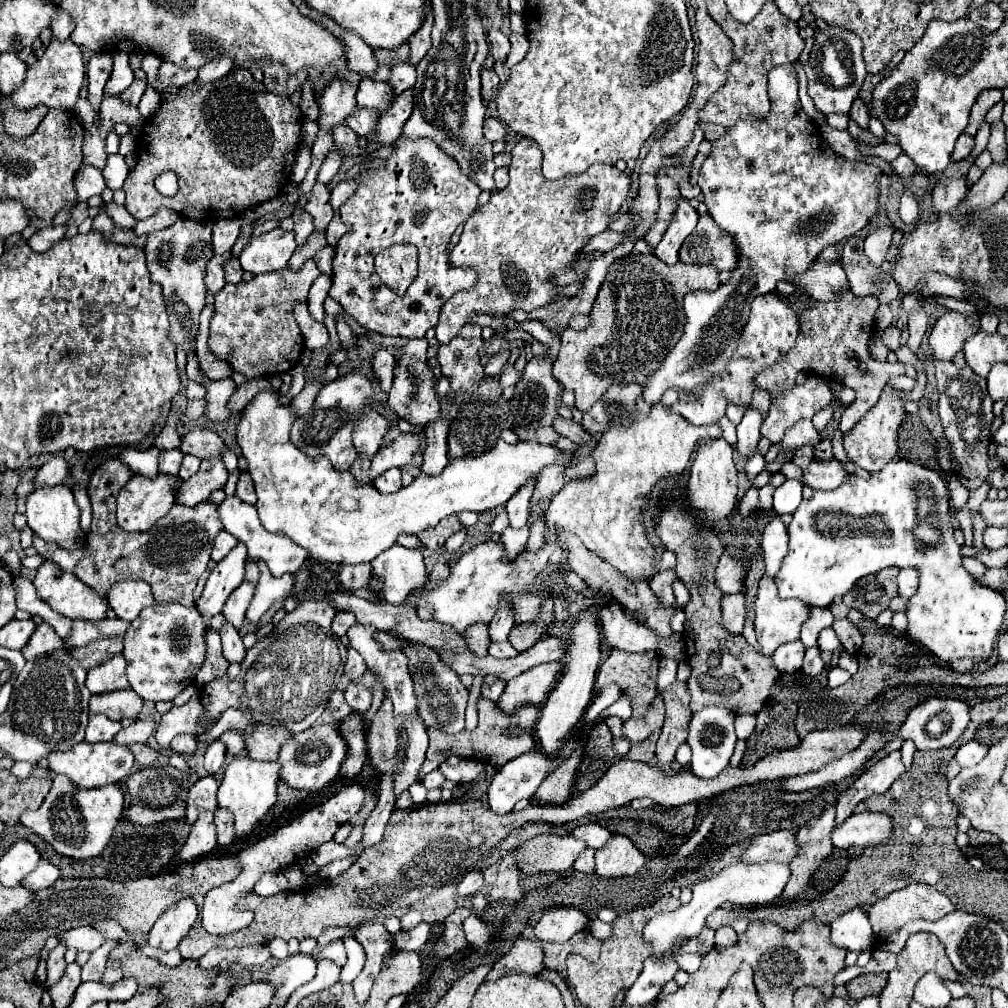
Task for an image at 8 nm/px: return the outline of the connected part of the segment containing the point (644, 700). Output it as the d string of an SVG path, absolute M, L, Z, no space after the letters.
M612 651L610 657L600 665L598 673L596 673L596 693L600 693L602 687L616 683L620 685L622 693L630 699L632 703L632 717L644 717L644 713L648 711L650 703L656 697L655 679L658 672L658 655L655 651L646 651L642 653L624 653L624 651Z

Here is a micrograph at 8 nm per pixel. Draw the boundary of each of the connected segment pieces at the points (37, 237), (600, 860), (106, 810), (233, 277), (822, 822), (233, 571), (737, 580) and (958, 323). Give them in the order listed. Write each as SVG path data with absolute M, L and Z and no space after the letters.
M58 225L58 227L46 227L46 229L40 229L38 233L34 233L30 239L28 239L28 245L36 251L36 253L44 253L48 251L54 243L62 241L64 235L68 231L68 225Z
M614 833L608 845L596 851L596 873L602 877L634 875L644 861L644 853L640 853L628 837Z
M56 775L52 789L36 811L24 811L20 823L48 841L58 853L72 859L92 859L108 845L116 823L122 817L124 795L118 785L102 785L96 789L78 789L68 777Z
M230 257L224 265L224 273L226 273L226 281L228 283L240 283L242 281L242 267L238 263L238 257Z
M828 805L818 817L812 817L806 825L798 827L800 853L792 859L792 877L780 895L780 901L796 901L804 897L804 889L810 883L812 873L832 853L830 833L834 829L834 805Z
M238 543L236 549L232 549L230 555L226 555L216 567L212 569L202 595L196 601L196 609L200 611L204 619L204 629L210 629L210 619L218 613L222 613L224 603L228 595L244 581L244 565L246 565L246 547L244 543Z
M726 553L718 559L716 571L714 571L714 581L716 587L722 593L740 593L742 591L742 581L744 581L744 563L738 559L728 557Z
M946 311L934 325L928 345L934 359L952 361L954 355L962 349L964 341L980 329L980 315L962 315L956 311Z

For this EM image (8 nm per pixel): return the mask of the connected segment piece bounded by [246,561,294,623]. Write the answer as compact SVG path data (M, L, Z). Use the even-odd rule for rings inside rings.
M258 561L256 565L260 569L260 579L256 583L256 591L254 591L252 603L250 603L248 611L246 611L246 619L252 621L252 623L258 623L260 617L272 607L272 603L276 599L288 597L292 593L292 589L294 589L292 575L274 577L264 561Z

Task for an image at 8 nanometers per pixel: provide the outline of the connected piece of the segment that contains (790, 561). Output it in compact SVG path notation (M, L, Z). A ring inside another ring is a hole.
M898 459L898 461L890 461L882 471L878 473L872 473L870 479L862 479L858 475L854 475L850 481L846 481L840 489L834 489L834 491L814 491L814 497L812 499L802 499L802 503L798 505L798 509L794 511L794 517L792 517L792 523L788 525L788 533L790 533L790 549L788 549L788 555L784 557L782 561L782 567L780 571L776 573L776 585L778 585L778 591L780 591L780 597L782 599L802 599L804 603L808 603L810 607L828 607L836 597L844 597L848 593L848 589L852 589L852 585L864 577L864 575L870 575L870 573L878 573L880 569L884 567L912 567L920 573L920 587L918 587L918 593L914 597L910 597L906 607L906 617L908 617L908 635L916 641L920 641L922 645L926 645L936 657L940 657L942 661L952 661L952 659L962 659L962 657L968 657L968 659L974 659L974 661L988 661L992 655L994 655L994 639L1004 623L1004 613L1006 613L1006 601L1004 601L1004 595L1000 591L994 591L986 585L980 585L980 581L976 581L966 569L962 569L962 553L960 553L960 545L956 543L954 539L954 527L952 527L952 517L950 517L950 493L948 493L948 487L946 487L946 481L932 469L926 469L922 465L916 465L912 461L906 461L906 459Z

